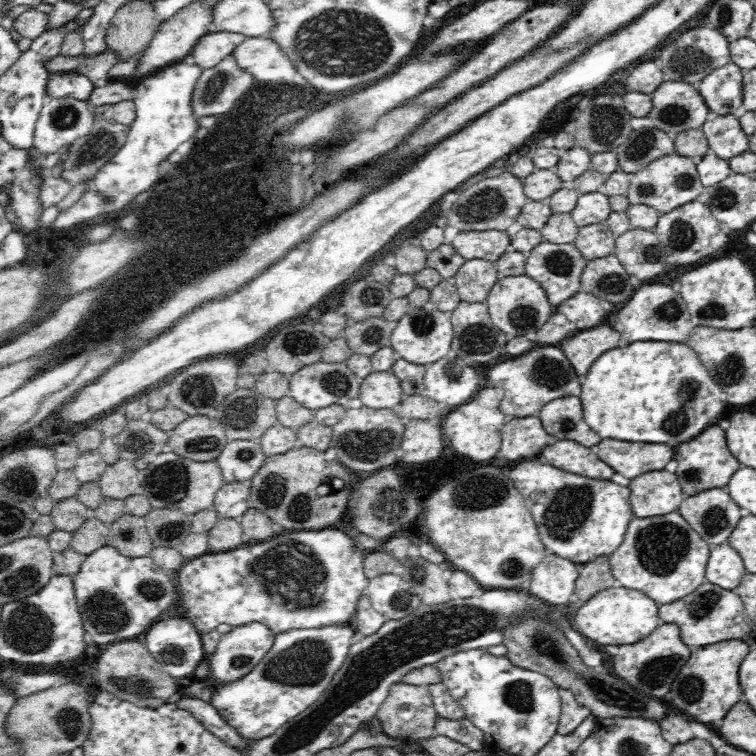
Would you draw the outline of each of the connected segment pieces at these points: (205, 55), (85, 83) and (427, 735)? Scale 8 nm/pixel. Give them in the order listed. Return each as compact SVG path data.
M230 31L211 32L202 36L192 47L194 64L202 70L213 69L227 55L234 52L246 36Z
M51 73L46 94L50 97L72 97L86 101L95 87L84 74Z
M404 681L393 684L386 693L386 701L376 714L380 729L386 737L394 741L428 741L439 736L436 728L440 719L429 688L424 685L406 684Z

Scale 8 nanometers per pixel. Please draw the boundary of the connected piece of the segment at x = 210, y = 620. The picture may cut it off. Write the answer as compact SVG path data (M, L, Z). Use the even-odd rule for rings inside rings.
M308 530L308 532L284 532L267 541L251 542L254 546L246 546L246 548L238 548L232 552L208 552L206 555L199 556L185 562L174 573L176 579L176 590L179 594L179 600L184 608L184 616L201 632L207 633L218 628L219 624L228 624L228 626L242 626L248 622L261 622L277 635L279 632L284 632L293 628L320 628L326 625L337 625L349 623L350 618L356 614L359 600L364 595L363 591L368 586L369 579L363 573L363 560L366 554L366 549L361 547L356 540L348 538L342 530Z

